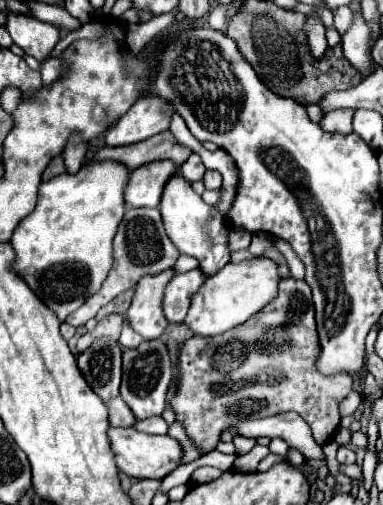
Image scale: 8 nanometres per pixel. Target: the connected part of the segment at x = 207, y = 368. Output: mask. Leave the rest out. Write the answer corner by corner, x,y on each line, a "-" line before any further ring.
293,277
281,279
279,295
255,317
215,337
189,337
179,351
183,371
177,395
171,401
177,421
183,423
187,435
195,439
203,453
219,443
219,435
227,427
253,417
267,417
285,411
299,413
313,431
313,439
325,445
339,427
339,401
351,391
351,375
323,377
315,369
319,355
319,339
315,329
315,311
311,289
305,281

